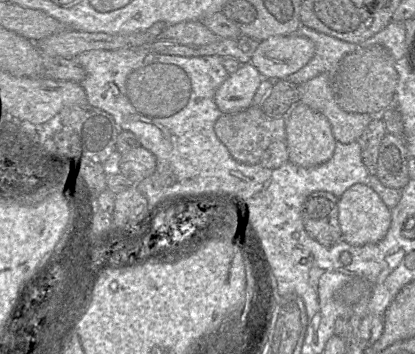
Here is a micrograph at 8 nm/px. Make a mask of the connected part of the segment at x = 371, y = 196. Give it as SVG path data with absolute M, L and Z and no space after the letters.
M357 183L339 198L342 240L352 246L377 243L391 225L391 209L367 184Z

